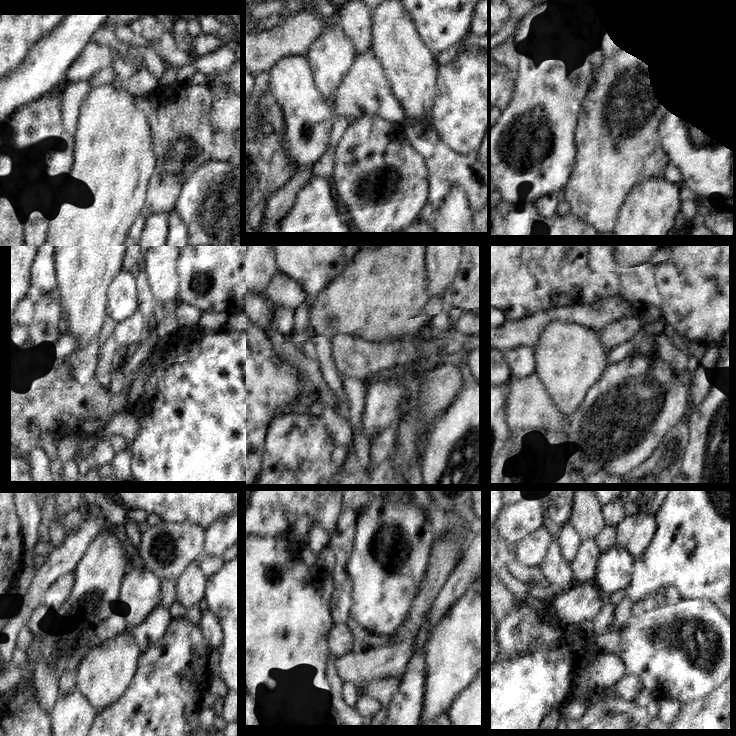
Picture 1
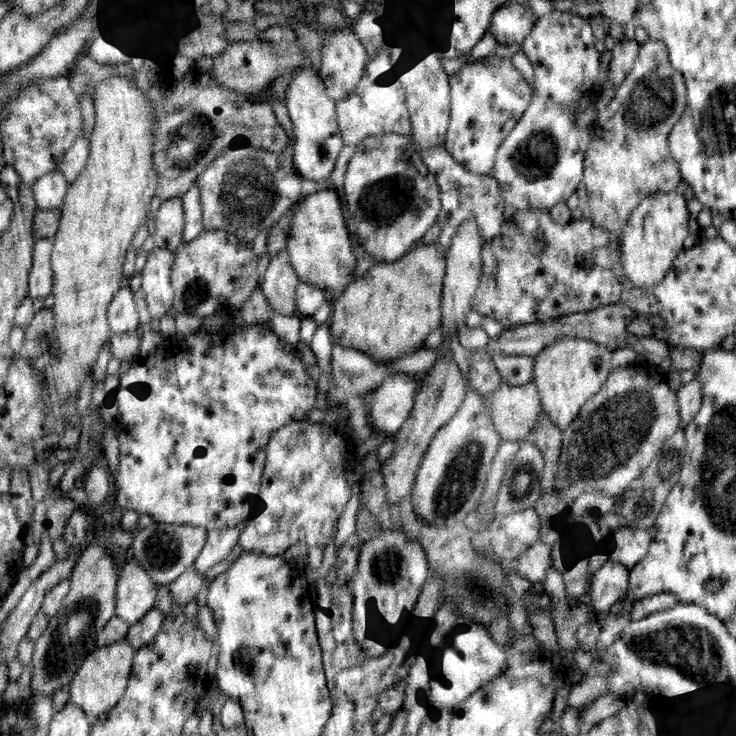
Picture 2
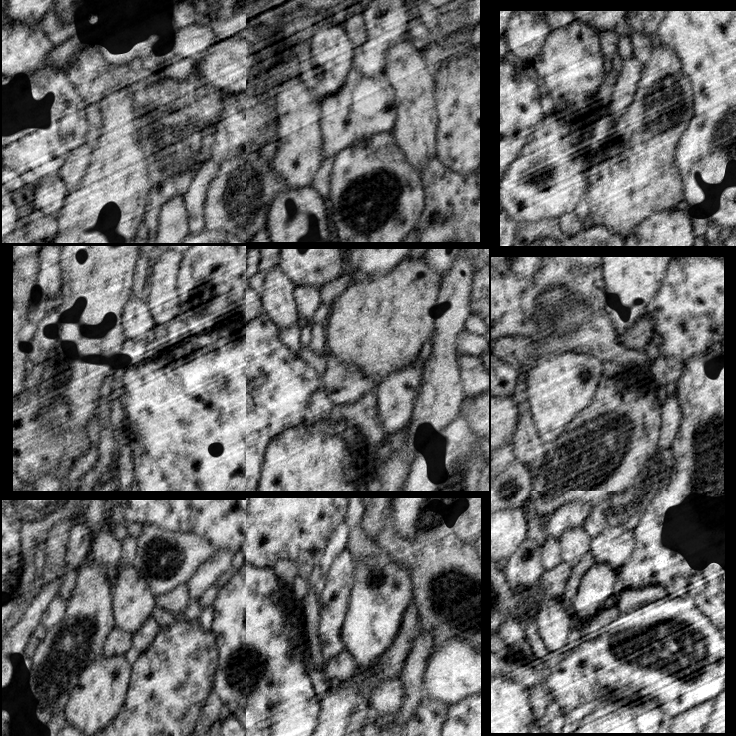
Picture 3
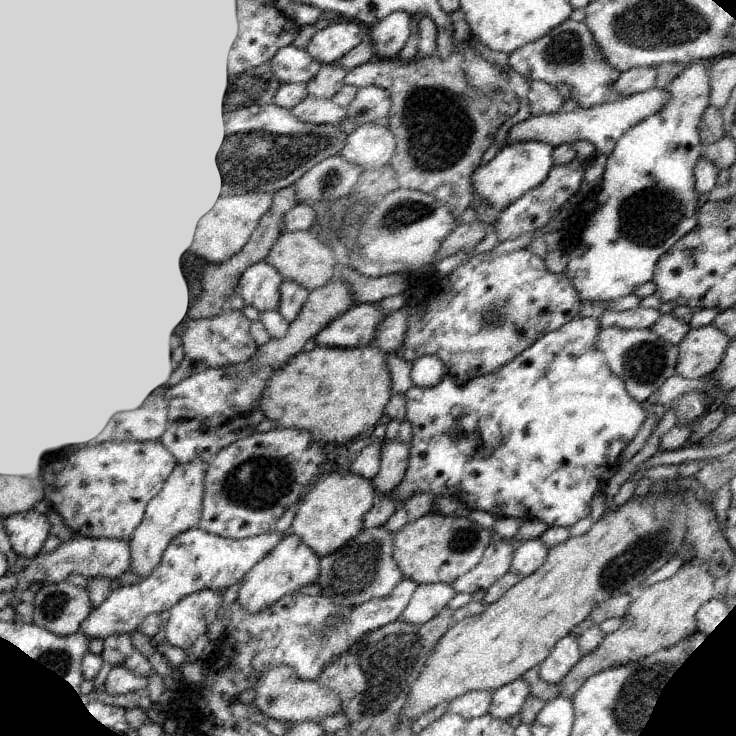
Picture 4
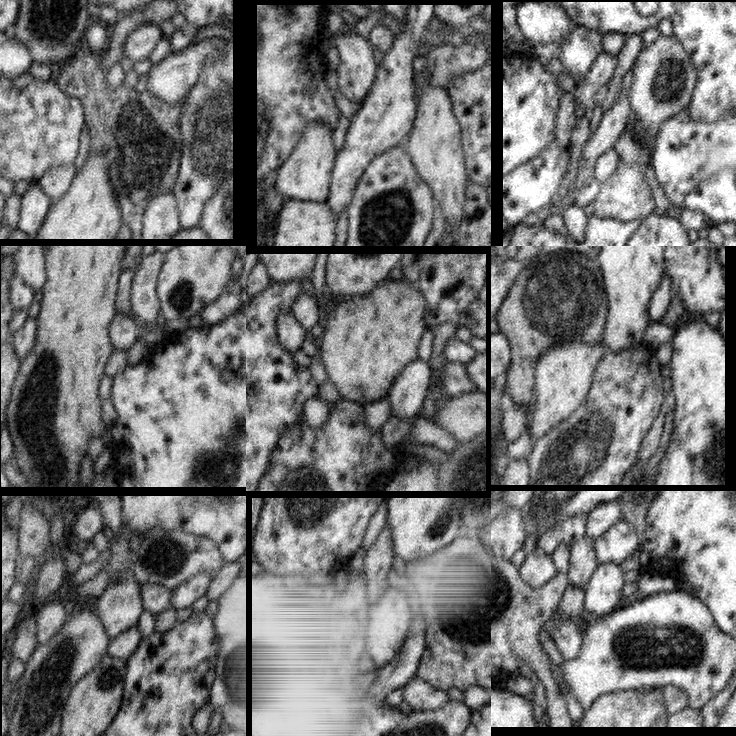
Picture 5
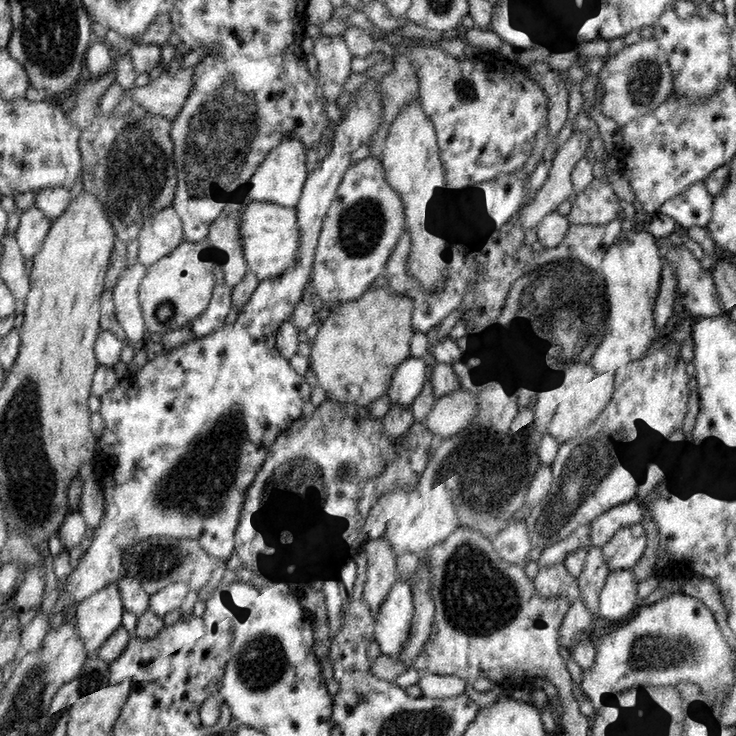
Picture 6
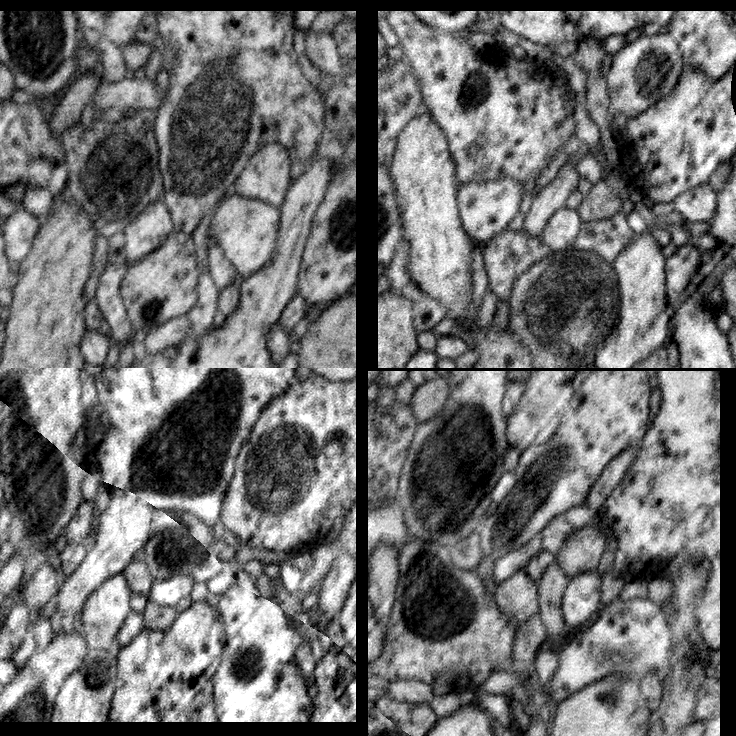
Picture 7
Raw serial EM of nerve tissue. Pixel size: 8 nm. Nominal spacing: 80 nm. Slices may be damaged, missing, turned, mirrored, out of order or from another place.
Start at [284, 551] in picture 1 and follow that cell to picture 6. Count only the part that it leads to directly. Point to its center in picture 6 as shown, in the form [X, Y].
[273, 683]

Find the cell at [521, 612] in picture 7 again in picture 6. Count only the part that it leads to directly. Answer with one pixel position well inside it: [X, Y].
[555, 581]

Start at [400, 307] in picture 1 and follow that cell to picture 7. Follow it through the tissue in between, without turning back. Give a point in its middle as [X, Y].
[342, 359]

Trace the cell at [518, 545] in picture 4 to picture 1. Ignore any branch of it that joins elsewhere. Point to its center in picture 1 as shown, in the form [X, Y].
[123, 303]

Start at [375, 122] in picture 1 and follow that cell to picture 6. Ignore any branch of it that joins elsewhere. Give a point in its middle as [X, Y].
[368, 218]

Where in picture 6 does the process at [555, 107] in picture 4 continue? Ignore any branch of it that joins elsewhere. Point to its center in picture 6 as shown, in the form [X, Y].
[436, 687]

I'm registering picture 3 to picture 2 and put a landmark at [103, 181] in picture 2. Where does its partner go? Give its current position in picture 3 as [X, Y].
[104, 179]

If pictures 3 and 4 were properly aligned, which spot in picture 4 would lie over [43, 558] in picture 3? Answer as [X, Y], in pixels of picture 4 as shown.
[735, 439]

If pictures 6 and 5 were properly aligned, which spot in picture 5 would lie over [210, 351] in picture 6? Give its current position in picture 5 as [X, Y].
[223, 340]

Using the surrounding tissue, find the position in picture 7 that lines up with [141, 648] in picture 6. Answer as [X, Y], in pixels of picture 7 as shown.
[152, 635]

